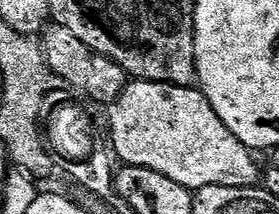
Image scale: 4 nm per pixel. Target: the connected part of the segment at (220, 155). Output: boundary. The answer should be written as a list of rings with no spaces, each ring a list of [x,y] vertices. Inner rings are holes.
[[[132,79],[128,83],[127,89],[120,94],[115,103],[110,105],[111,112],[111,140],[109,136],[109,144],[113,149],[114,155],[123,159],[124,165],[133,168],[148,168],[149,170],[157,170],[157,174],[165,174],[165,178],[173,178],[173,182],[177,182],[181,186],[192,190],[198,190],[205,186],[233,186],[234,188],[253,188],[260,183],[261,167],[254,160],[252,149],[246,146],[233,134],[233,130],[229,130],[229,126],[225,126],[225,122],[221,122],[221,118],[217,118],[217,110],[213,110],[213,106],[203,97],[202,91],[198,87],[182,88],[181,86],[173,86],[172,84],[158,84],[157,82],[149,82],[148,80]]]

